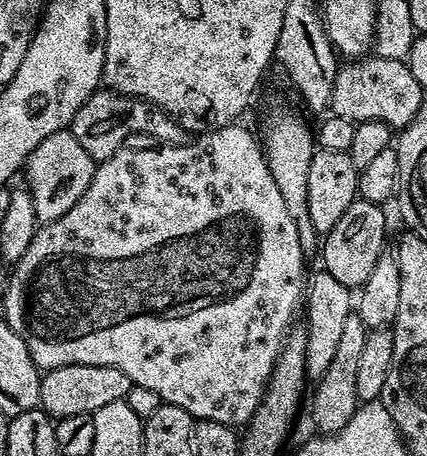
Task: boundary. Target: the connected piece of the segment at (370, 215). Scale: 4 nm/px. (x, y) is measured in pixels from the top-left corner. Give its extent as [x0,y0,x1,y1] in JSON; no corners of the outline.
[320,197,386,289]

